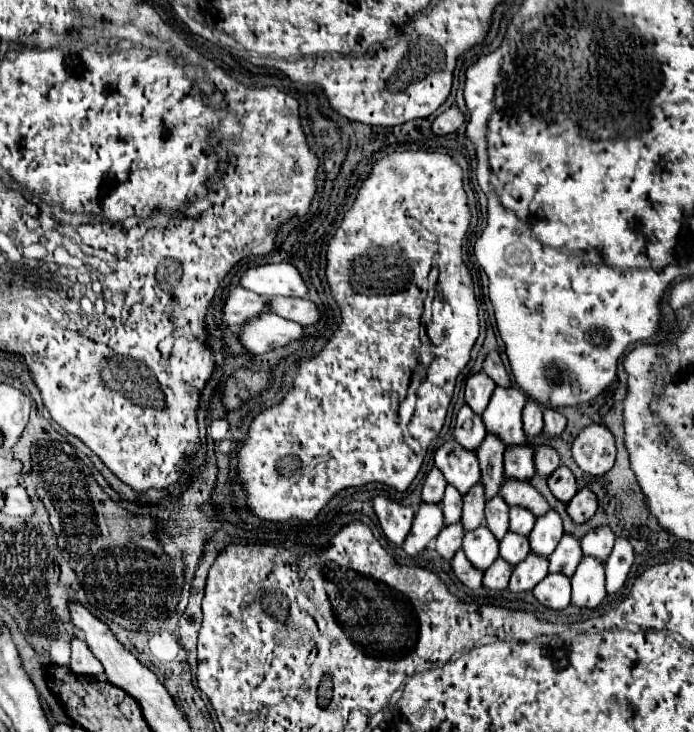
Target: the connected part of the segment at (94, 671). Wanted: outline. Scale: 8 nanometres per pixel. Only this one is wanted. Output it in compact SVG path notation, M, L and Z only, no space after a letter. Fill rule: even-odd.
M73 639L71 641L71 663L69 663L71 671L75 671L77 675L101 675L103 673L103 665L95 659L95 655L91 655L91 649L87 647L87 643L83 639Z

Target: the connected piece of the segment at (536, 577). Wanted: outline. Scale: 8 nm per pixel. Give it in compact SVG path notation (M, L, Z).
M527 555L521 567L513 567L513 575L509 581L509 589L513 593L533 591L533 587L547 577L547 559L539 559L539 555Z

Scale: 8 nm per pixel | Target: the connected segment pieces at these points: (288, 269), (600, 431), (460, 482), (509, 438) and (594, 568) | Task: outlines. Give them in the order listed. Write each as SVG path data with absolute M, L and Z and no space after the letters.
M291 263L251 267L243 273L239 285L261 297L307 297L307 285Z
M603 425L585 427L573 441L573 459L591 477L605 475L615 463L615 439Z
M447 441L441 449L437 449L435 467L461 495L479 483L477 455L471 455L471 451L459 451L459 447L455 447L455 441Z
M497 387L487 409L481 415L485 431L501 439L505 447L525 445L527 437L521 425L521 411L525 403L527 399L517 387L511 387L511 391L503 391L501 387Z
M581 559L575 575L571 577L571 605L597 607L605 593L605 565L595 559Z

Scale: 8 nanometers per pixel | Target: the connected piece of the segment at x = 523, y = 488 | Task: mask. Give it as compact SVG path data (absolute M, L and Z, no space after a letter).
M503 483L499 495L509 507L517 505L531 511L535 517L541 517L549 511L549 503L531 483Z

